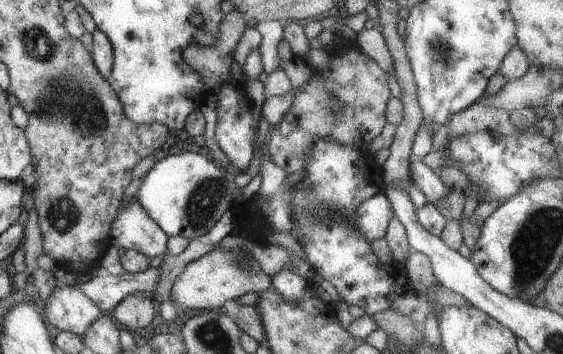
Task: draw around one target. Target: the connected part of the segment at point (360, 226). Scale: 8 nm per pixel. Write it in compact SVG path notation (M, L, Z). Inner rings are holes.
M382 193L365 199L354 209L354 227L368 242L380 239L386 233L393 210L389 199Z

